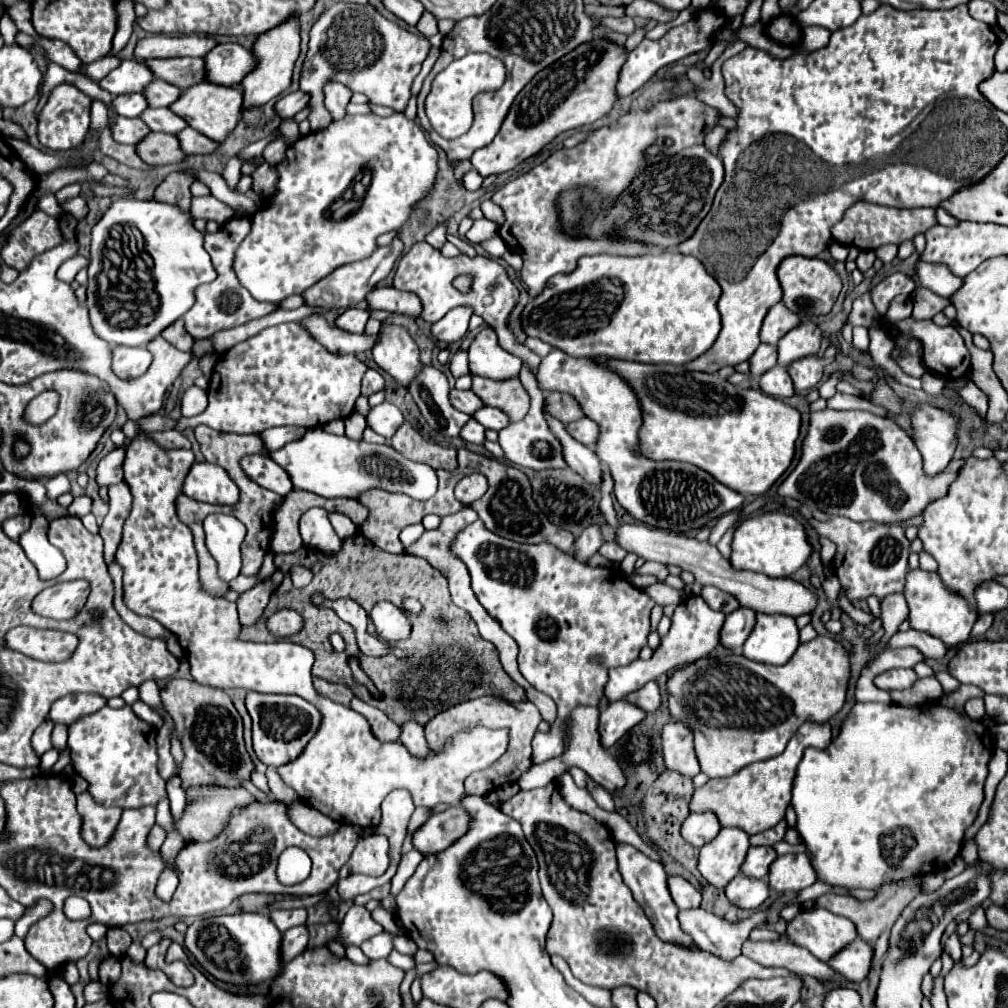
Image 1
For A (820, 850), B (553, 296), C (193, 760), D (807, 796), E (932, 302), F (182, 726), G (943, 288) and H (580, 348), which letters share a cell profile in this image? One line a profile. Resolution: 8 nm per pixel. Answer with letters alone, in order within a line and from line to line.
A D
B H
C F
E
G

